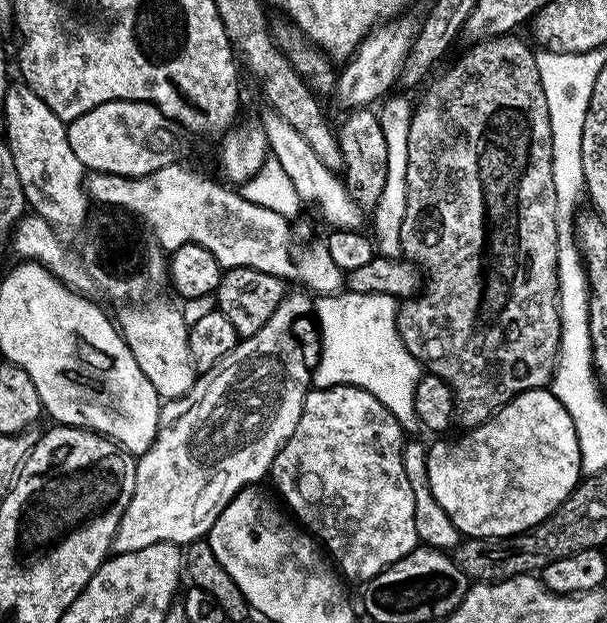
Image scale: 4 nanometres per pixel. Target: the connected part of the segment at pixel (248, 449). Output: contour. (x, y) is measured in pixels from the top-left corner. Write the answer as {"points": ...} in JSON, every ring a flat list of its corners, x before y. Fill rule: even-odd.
{"points":[[290,290,286,294,285,300,279,305,279,309,275,309,275,313,271,313,271,321,267,321,267,325,263,325,263,329,259,329,259,333,238,341,235,349,231,349,231,353,227,353,227,357,223,357,223,361,219,361,211,370,201,371,197,382,189,392,177,399,166,399,162,402,157,436,151,449,147,449,147,453,143,453,137,459,135,493,119,521,119,529,113,538,113,551,116,554,122,555,123,553,131,553,135,549,147,549,147,545,155,545,156,543,188,545,195,542,196,539,205,539,211,525,215,525,223,508,245,487,260,484,262,482,260,479,264,475,266,478,272,472,275,457,280,453,283,444,289,440,291,433,295,433,295,425,299,425,305,396,311,387,311,367,310,364,304,363,305,355,301,352,296,337,293,336,293,326,296,325,297,319,303,318,308,311,310,314,314,310,315,303,312,298,308,299,310,296,304,290,301,291]]}

